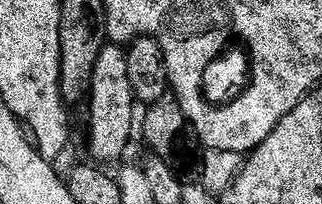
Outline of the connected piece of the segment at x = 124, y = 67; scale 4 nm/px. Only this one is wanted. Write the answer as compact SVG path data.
M108 43L100 51L98 62L91 75L88 102L90 101L90 129L88 147L101 164L112 163L124 155L128 142L132 139L134 109L136 102L130 86L127 52L119 45Z

